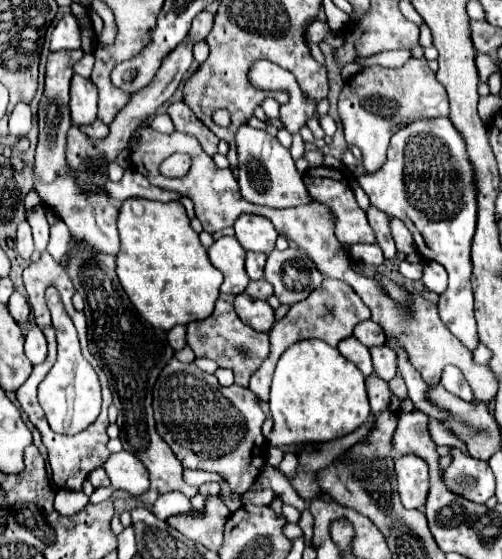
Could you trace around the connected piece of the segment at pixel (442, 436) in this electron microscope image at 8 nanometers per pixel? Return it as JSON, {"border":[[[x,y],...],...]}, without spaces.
{"border":[[[429,417],[429,433],[437,446],[455,446],[458,447],[465,455],[469,456],[465,444],[452,433],[444,429],[439,421],[431,417]]]}

